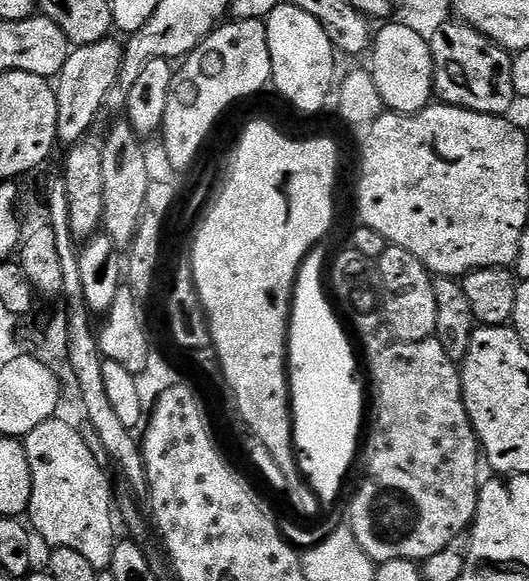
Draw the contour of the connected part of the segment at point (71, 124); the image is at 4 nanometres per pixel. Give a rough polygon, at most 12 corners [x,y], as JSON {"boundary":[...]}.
{"boundary":[[124,44],[75,47],[54,84],[58,142],[80,142],[121,73]]}

